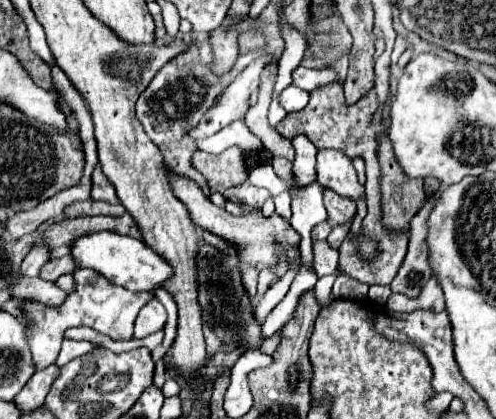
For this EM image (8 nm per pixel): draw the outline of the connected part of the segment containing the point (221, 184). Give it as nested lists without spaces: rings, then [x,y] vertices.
[[[231,147],[219,155],[197,151],[193,155],[193,165],[203,173],[211,191],[223,193],[225,189],[241,185],[247,179],[251,153],[243,153],[237,147]]]

